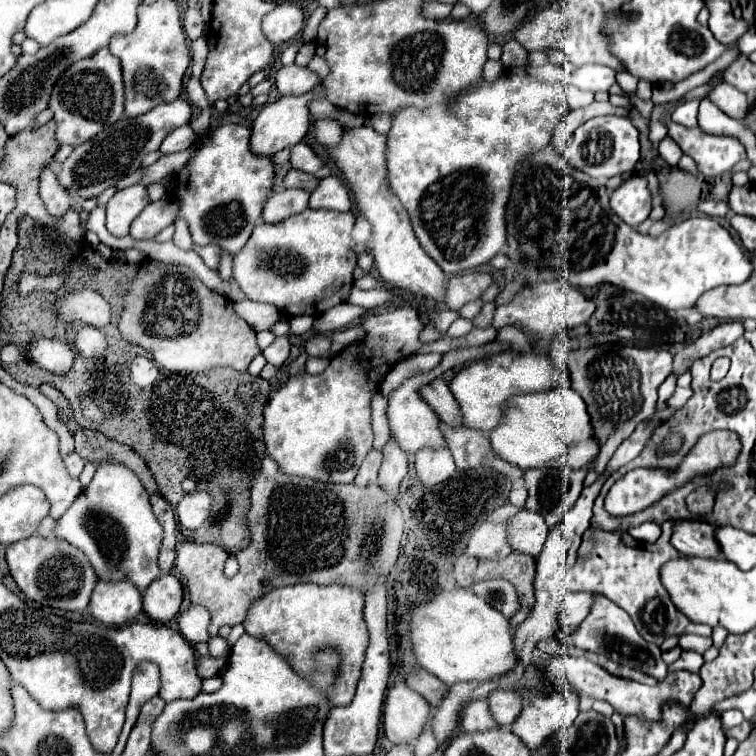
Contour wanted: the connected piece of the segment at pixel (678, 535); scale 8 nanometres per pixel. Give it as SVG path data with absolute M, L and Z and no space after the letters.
M677 520L671 534L671 544L683 556L721 558L719 544L713 538L715 526L701 520Z

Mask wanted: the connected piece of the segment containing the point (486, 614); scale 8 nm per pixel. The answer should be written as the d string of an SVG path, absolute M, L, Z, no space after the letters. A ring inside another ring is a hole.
M443 590L429 602L413 606L409 638L417 664L435 674L447 686L469 680L485 682L507 674L517 664L509 620L505 620L505 616L497 610L491 610L491 606L473 590Z

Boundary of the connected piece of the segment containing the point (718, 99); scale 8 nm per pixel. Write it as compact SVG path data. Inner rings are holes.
M728 83L719 84L717 88L713 88L709 94L709 100L731 118L743 120L743 116L747 114L747 104L749 104L747 96Z

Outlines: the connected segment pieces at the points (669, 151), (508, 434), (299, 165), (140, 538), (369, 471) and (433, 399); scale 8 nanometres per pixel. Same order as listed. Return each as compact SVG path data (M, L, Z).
M665 136L661 142L659 142L659 154L661 158L669 164L669 166L677 166L677 162L681 160L683 152L681 148L675 144L675 140L671 136Z
M553 388L547 392L519 394L507 400L503 422L489 432L493 452L505 462L527 468L581 468L597 454L589 414L583 398L571 388Z
M299 142L299 144L293 146L293 150L291 150L291 166L293 166L295 170L313 174L313 176L317 176L317 178L327 178L327 176L333 174L331 168L329 168L329 164L327 164L321 156L317 156L317 154L309 148L307 142Z
M99 462L95 476L87 488L81 490L77 500L69 506L69 510L55 522L53 534L61 540L67 540L69 544L83 550L83 554L89 558L93 570L101 580L131 580L139 590L147 588L155 578L161 576L161 570L157 566L157 554L163 542L163 528L157 522L151 504L149 494L143 490L143 484L139 482L137 474L133 470L127 470L119 462Z
M371 450L367 454L367 458L363 460L357 476L355 476L355 484L357 486L371 486L377 482L377 472L379 472L379 466L381 466L381 452L377 450Z
M435 378L429 384L419 388L421 398L427 400L427 404L433 408L433 412L449 426L461 426L459 424L459 408L453 398L453 394L447 388L447 382L443 378Z

